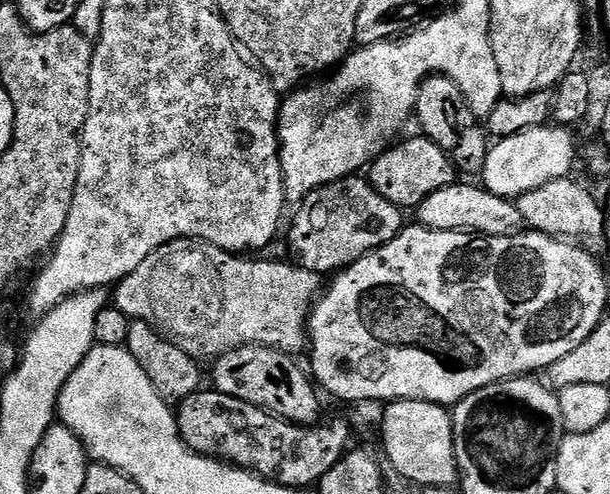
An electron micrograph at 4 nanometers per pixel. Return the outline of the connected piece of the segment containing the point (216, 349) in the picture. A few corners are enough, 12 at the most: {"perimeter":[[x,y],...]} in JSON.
{"perimeter":[[162,245],[114,308],[203,363],[299,355],[320,274]]}

